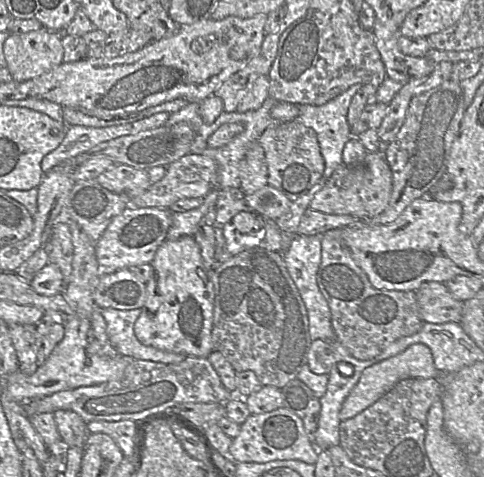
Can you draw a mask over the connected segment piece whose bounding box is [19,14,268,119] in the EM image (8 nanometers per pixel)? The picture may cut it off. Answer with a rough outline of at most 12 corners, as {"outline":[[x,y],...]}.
{"outline":[[266,14],[181,25],[19,82],[102,119],[200,102],[260,54]]}

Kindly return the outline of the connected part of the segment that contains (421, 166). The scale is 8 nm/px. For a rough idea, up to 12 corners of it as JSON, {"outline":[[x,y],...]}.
{"outline":[[448,80],[411,99],[383,144],[392,193],[373,226],[393,222],[447,173],[465,113]]}

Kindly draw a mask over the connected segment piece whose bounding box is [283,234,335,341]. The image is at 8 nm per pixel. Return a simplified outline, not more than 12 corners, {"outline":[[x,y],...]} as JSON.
{"outline":[[322,234],[295,235],[283,252],[306,306],[309,333],[334,341],[317,284]]}

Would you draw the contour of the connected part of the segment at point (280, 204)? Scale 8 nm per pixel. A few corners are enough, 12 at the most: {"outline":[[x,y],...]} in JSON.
{"outline":[[269,185],[245,195],[252,212],[271,220],[292,203]]}

